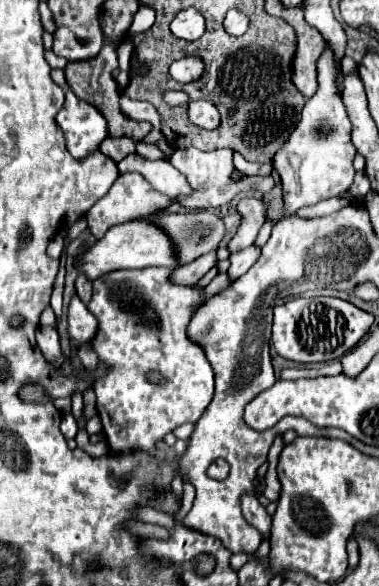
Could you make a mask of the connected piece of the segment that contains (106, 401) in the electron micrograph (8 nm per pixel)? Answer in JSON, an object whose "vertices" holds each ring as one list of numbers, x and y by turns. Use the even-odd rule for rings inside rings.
{"vertices":[[133,269,107,273,107,277,99,277,93,281,93,299,89,303,89,311,99,321,99,331,93,337,93,349,99,355,99,361,109,365,109,373,95,383,97,395,97,411,103,421,103,433,107,435,109,449,119,451,147,451,157,459,165,459,165,453,155,449,155,441,163,439,175,427,185,423,196,423,203,411,211,402,214,394,214,373,211,365,207,365,207,357,197,345,187,341,187,325,191,315,195,313,195,305,201,301,201,289,173,285,169,281,171,269],[149,371,161,371,167,377,167,385,155,387,147,381]]}

